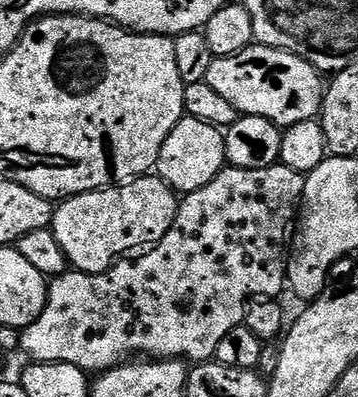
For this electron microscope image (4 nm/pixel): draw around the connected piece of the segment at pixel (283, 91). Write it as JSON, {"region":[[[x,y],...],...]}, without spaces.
{"region":[[[249,46],[236,56],[215,58],[208,68],[206,83],[228,104],[237,108],[239,115],[264,116],[280,128],[315,120],[322,112],[324,78],[320,71],[300,56],[286,50],[274,50],[271,46]]]}

